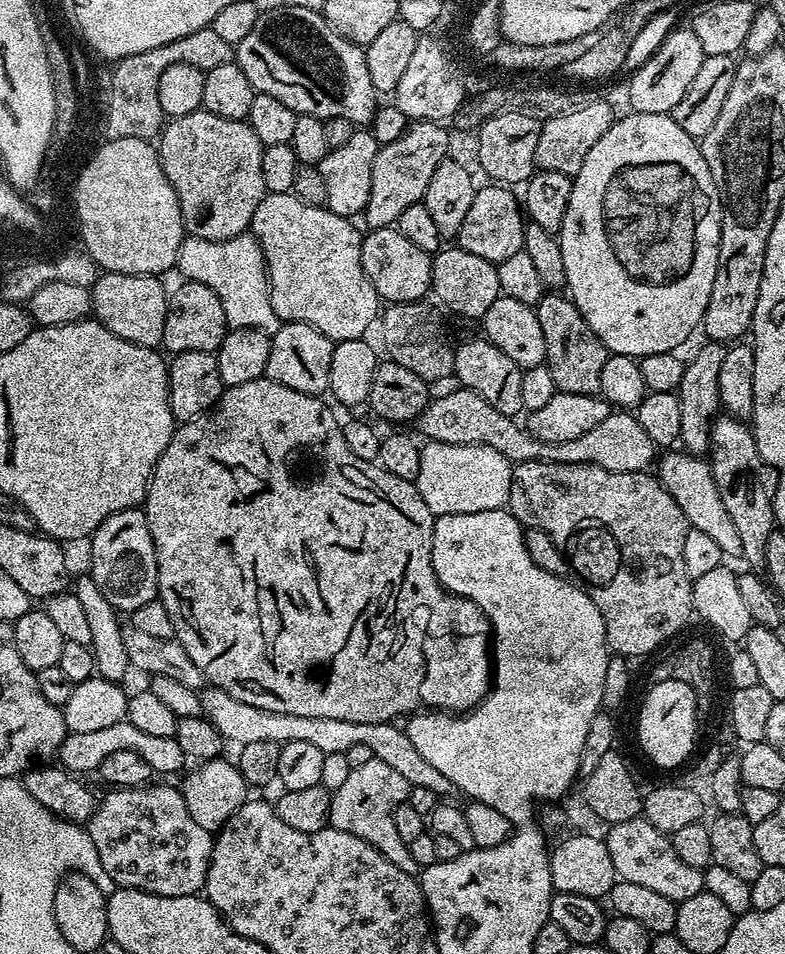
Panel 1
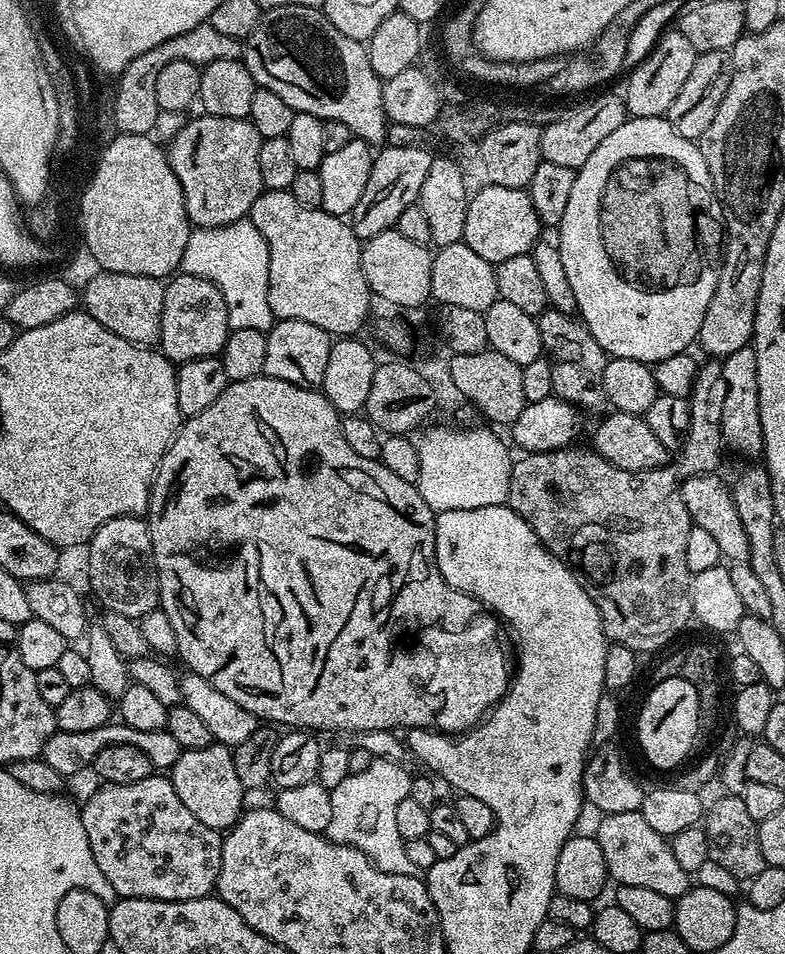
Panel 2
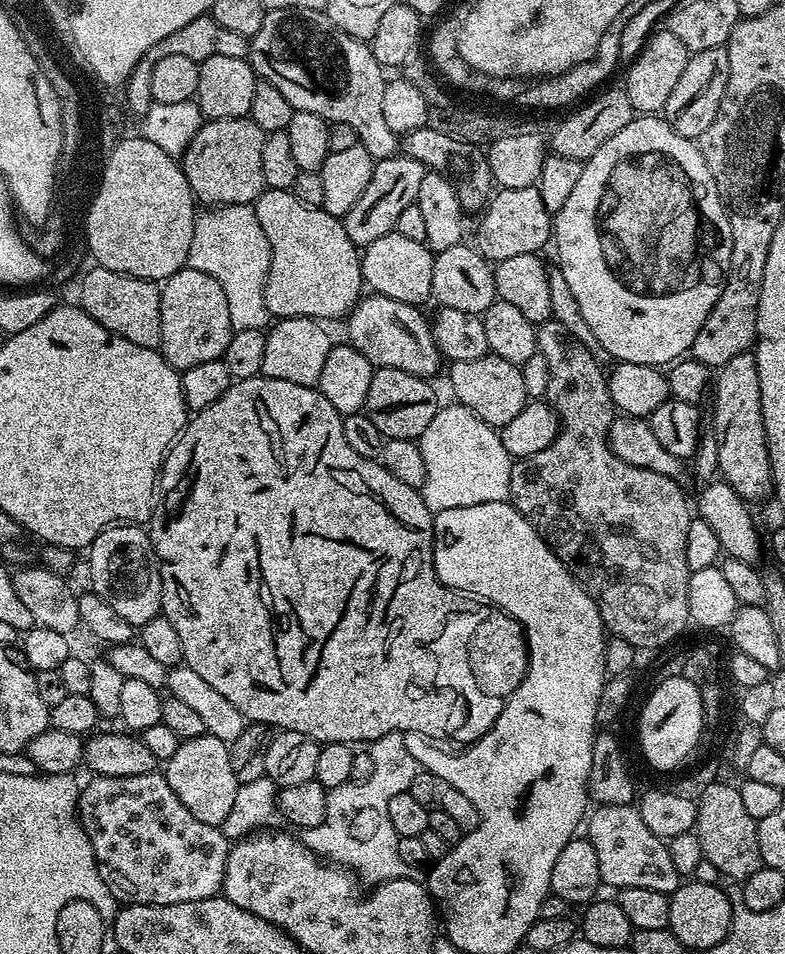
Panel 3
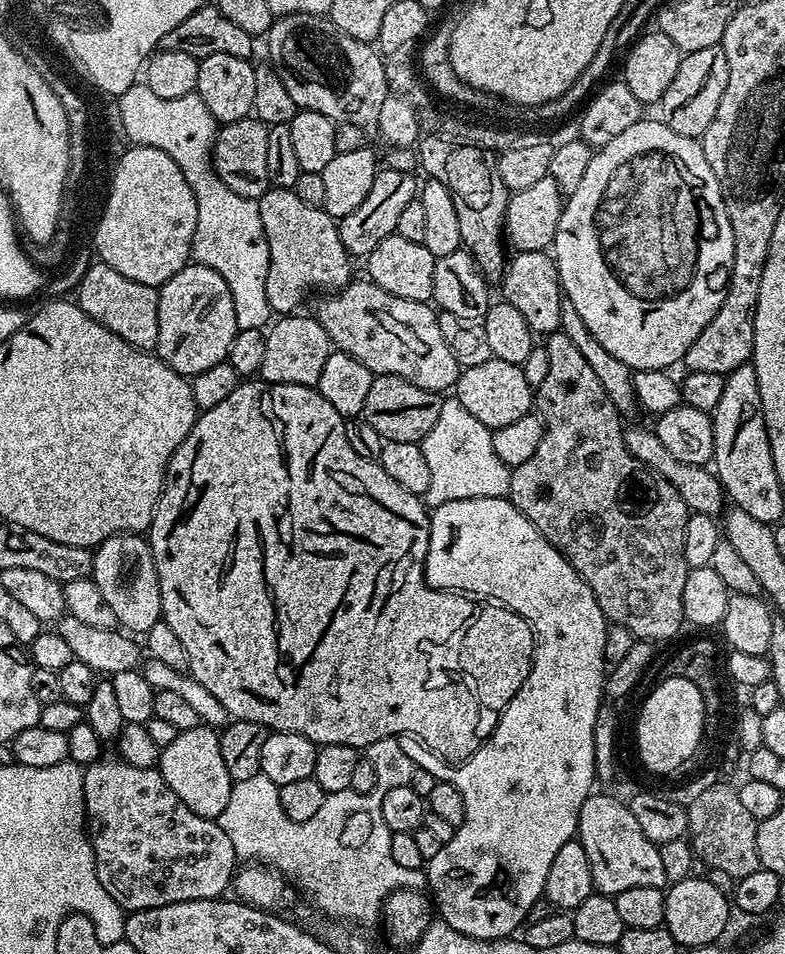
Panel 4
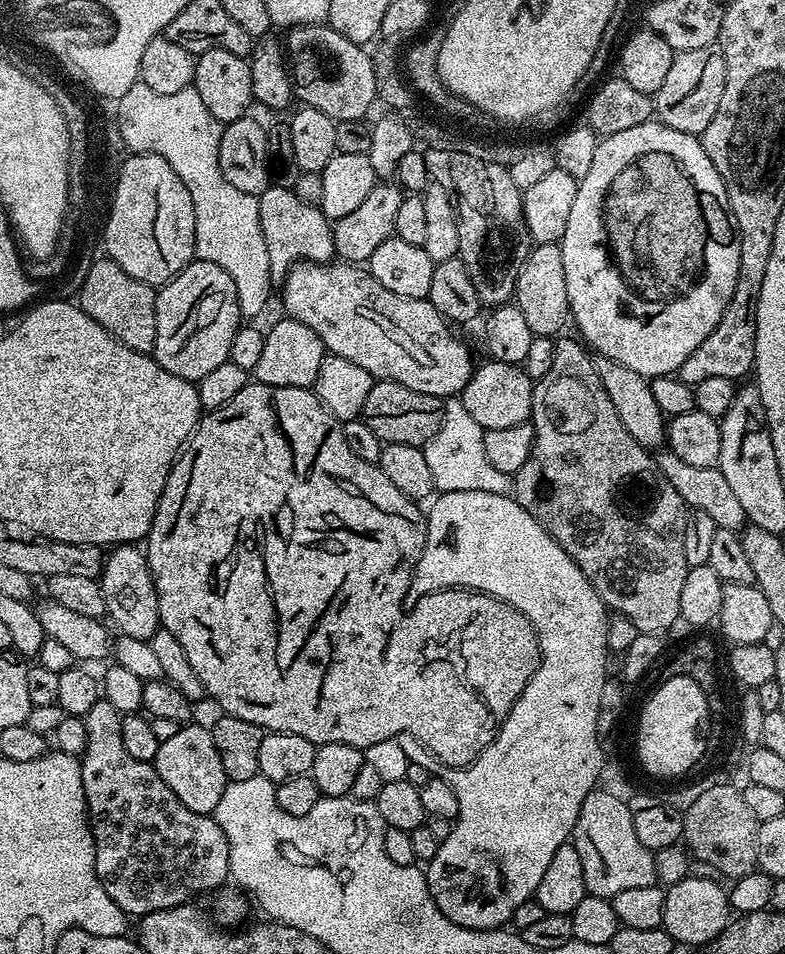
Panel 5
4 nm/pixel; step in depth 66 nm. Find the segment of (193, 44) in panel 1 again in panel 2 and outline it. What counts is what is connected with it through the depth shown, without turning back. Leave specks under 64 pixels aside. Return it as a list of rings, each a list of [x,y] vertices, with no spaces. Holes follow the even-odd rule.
[[[207,22],[194,26],[194,30],[186,30],[186,34],[178,34],[174,38],[166,38],[166,42],[158,42],[145,52],[139,51],[135,64],[128,68],[127,74],[122,74],[118,80],[117,106],[110,112],[111,118],[116,119],[116,124],[121,133],[138,134],[147,136],[155,129],[156,118],[160,115],[160,107],[154,98],[154,82],[158,73],[169,62],[190,62],[203,66],[215,60],[239,60],[242,56],[241,41],[230,38],[214,30]]]

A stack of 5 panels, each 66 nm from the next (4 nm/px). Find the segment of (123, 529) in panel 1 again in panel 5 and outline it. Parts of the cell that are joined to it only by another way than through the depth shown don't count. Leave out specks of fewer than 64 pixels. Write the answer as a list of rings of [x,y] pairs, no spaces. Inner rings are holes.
[[[121,544],[107,553],[104,569],[100,571],[100,589],[104,595],[106,616],[114,625],[115,631],[122,636],[151,641],[152,635],[162,627],[158,594],[152,581],[152,571],[148,565],[148,557],[139,552],[136,544]]]

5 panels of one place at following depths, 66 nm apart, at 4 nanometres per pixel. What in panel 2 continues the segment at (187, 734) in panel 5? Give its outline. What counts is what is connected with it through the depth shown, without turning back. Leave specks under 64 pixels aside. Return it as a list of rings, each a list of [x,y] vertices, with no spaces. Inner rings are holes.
[[[213,742],[210,746],[202,746],[202,750],[183,750],[180,753],[178,762],[170,769],[170,779],[174,786],[174,791],[178,793],[178,798],[182,798],[186,810],[198,818],[206,826],[217,830],[227,830],[240,819],[245,811],[244,794],[246,789],[242,782],[238,782],[238,774],[234,770],[234,758],[232,757],[232,748],[226,744]]]

